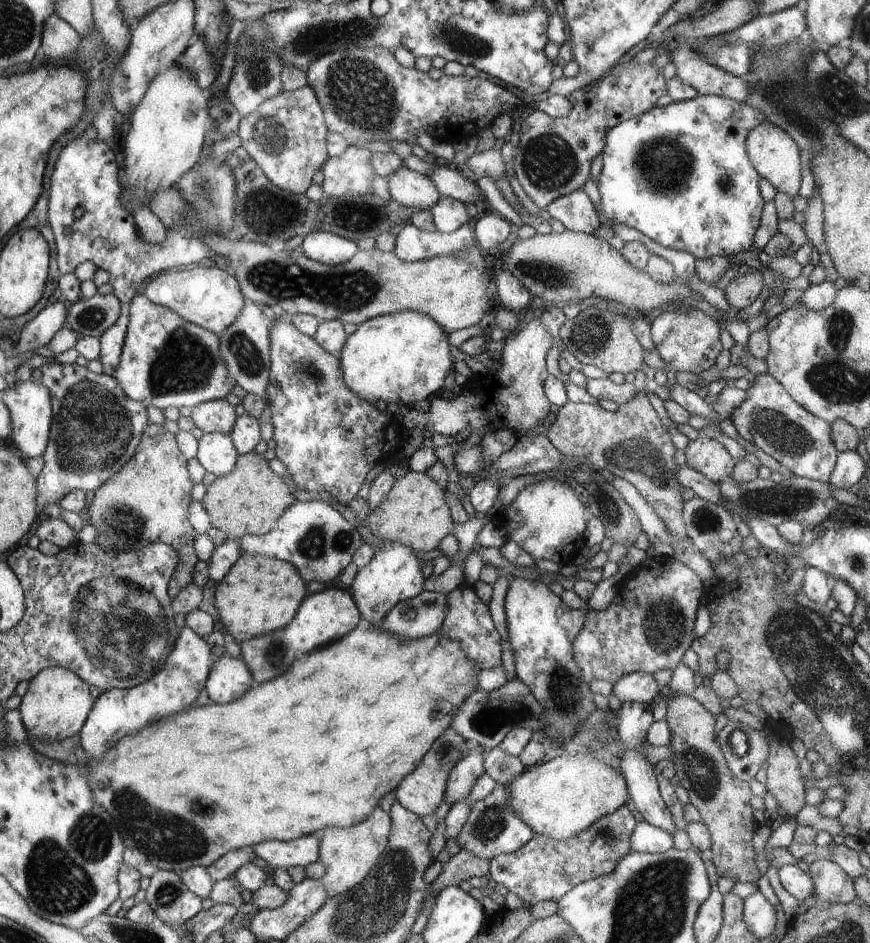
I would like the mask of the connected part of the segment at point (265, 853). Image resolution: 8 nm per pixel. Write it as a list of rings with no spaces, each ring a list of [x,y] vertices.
[[[306,835],[291,841],[267,840],[252,846],[255,856],[260,856],[274,868],[306,866],[319,860],[320,842],[314,835]]]

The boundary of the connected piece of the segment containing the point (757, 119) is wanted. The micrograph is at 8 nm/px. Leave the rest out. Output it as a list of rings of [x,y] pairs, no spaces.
[[[699,94],[696,98],[687,101],[675,101],[666,107],[651,108],[648,112],[629,118],[627,121],[622,121],[619,125],[611,128],[605,136],[605,147],[602,152],[602,170],[597,184],[601,198],[600,211],[597,211],[597,213],[599,214],[601,225],[594,236],[608,241],[614,236],[614,232],[607,222],[616,221],[621,225],[636,229],[663,247],[693,254],[696,259],[712,258],[712,256],[728,257],[730,254],[752,250],[754,234],[758,226],[760,226],[760,215],[762,214],[765,200],[760,194],[759,182],[762,178],[756,172],[755,166],[752,166],[747,155],[746,139],[752,129],[766,120],[767,118],[763,112],[761,113],[746,103],[739,103],[738,101],[724,98],[722,95]]]

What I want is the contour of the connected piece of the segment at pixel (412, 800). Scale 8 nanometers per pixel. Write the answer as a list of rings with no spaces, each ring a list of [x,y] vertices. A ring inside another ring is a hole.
[[[450,728],[438,738],[432,745],[431,752],[420,761],[420,764],[400,782],[396,788],[397,801],[414,814],[421,817],[424,814],[436,812],[436,808],[444,800],[444,790],[447,790],[447,782],[450,780],[450,772],[462,760],[462,757],[472,748],[471,742],[468,742],[463,735],[458,734]]]

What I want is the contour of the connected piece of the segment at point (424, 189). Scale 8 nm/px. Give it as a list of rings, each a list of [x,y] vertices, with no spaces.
[[[400,167],[388,176],[391,198],[414,211],[432,209],[441,199],[439,190],[428,175]]]

